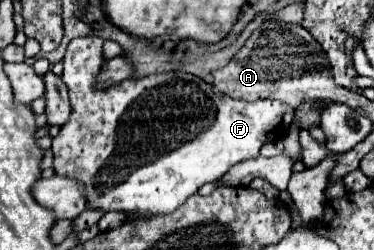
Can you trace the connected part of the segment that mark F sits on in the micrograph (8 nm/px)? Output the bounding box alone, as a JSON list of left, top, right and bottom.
[52,35,294,217]

